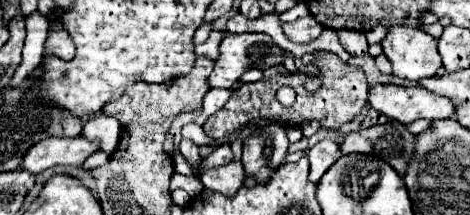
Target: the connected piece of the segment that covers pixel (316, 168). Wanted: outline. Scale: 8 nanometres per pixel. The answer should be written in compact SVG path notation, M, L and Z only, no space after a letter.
M323 139L307 151L307 157L311 161L309 179L311 179L311 183L319 183L319 179L327 173L327 169L341 157L339 155L339 145L331 139Z

